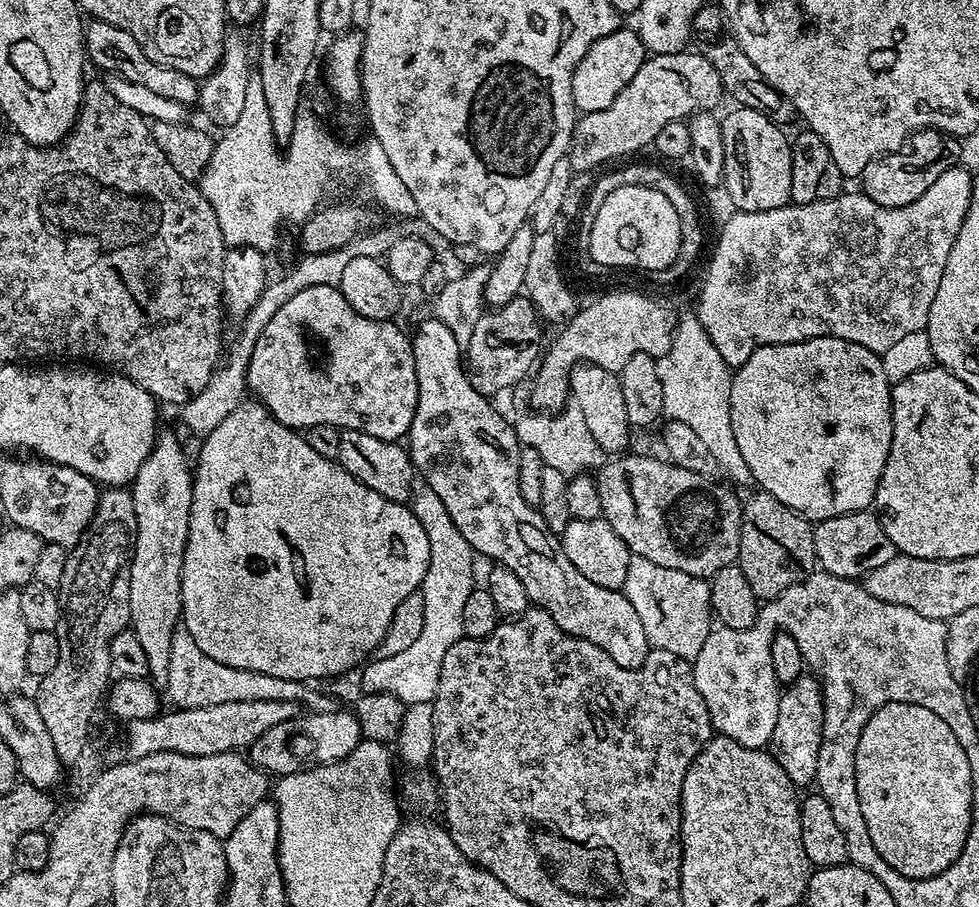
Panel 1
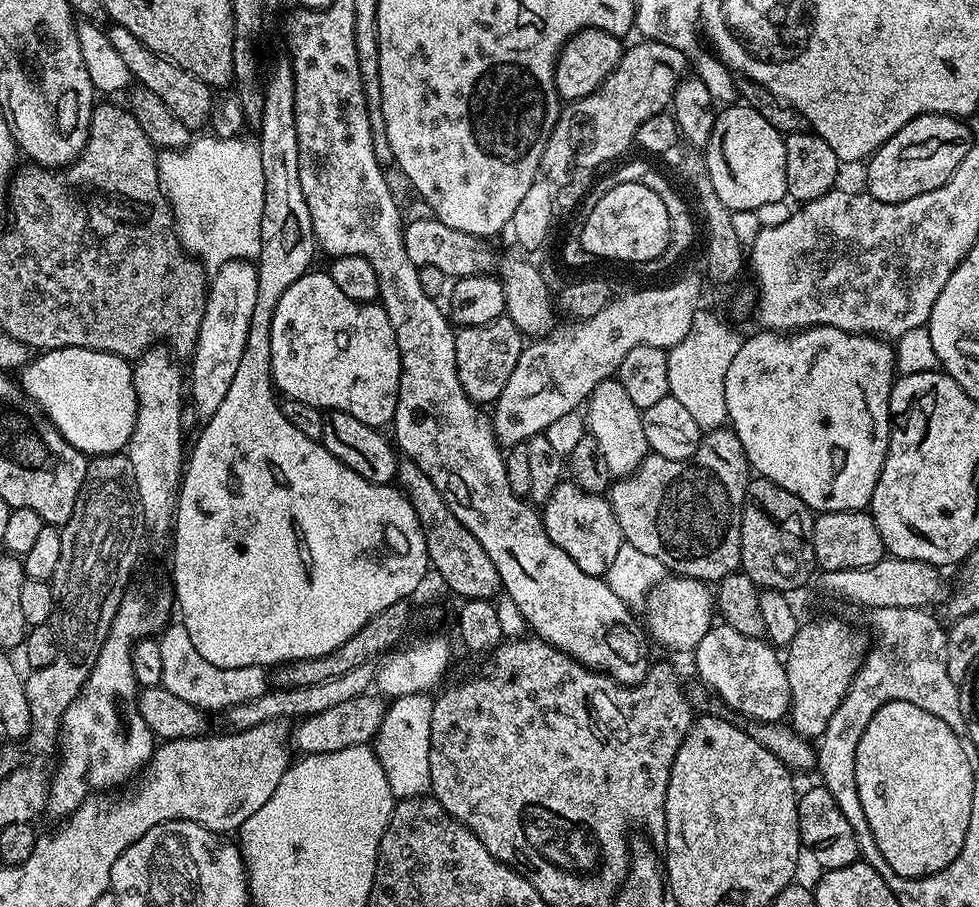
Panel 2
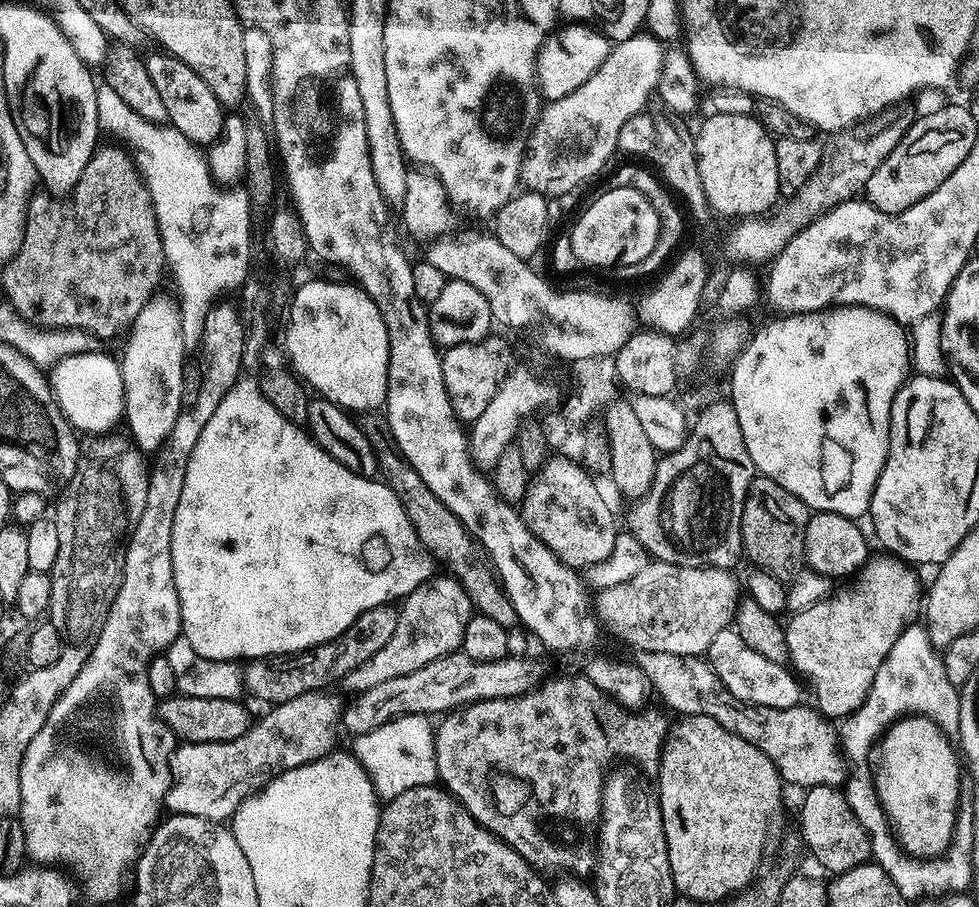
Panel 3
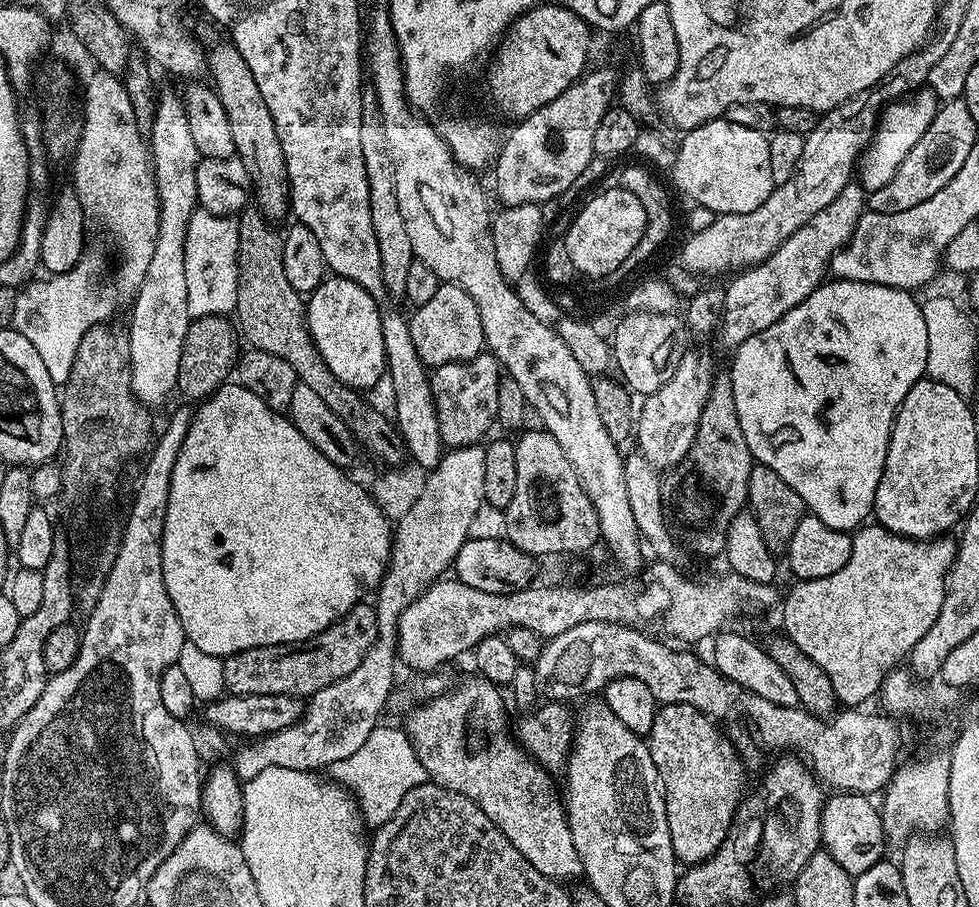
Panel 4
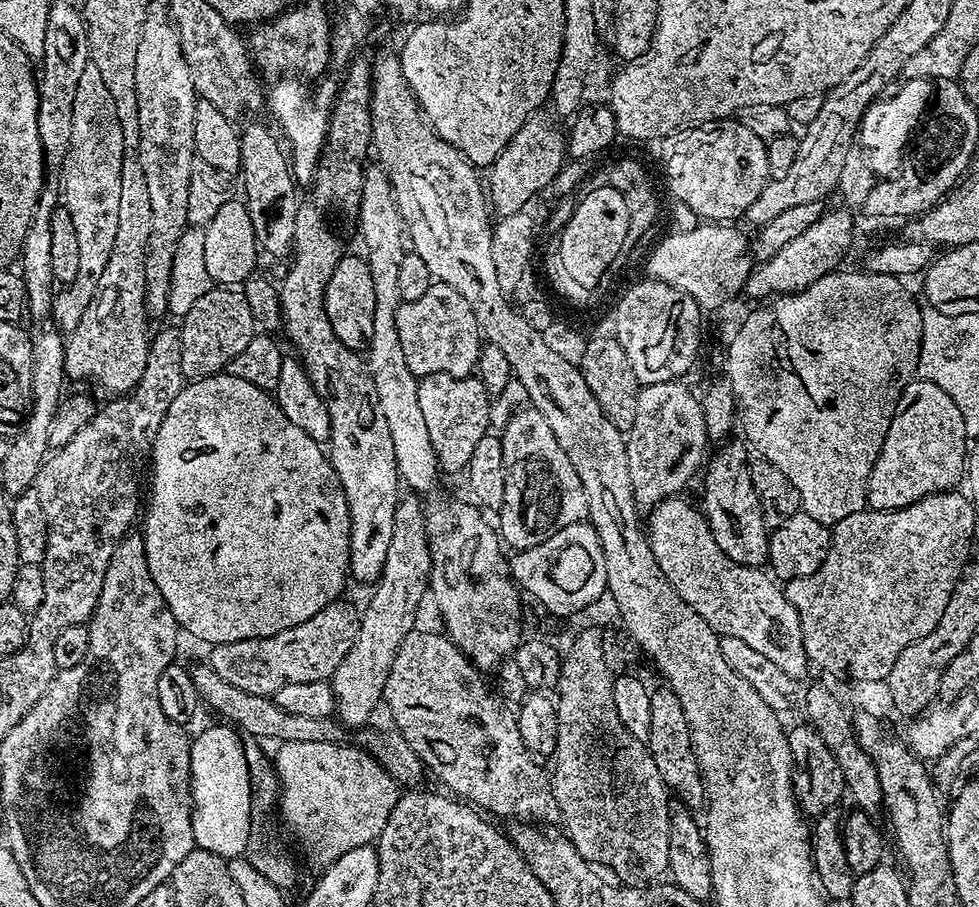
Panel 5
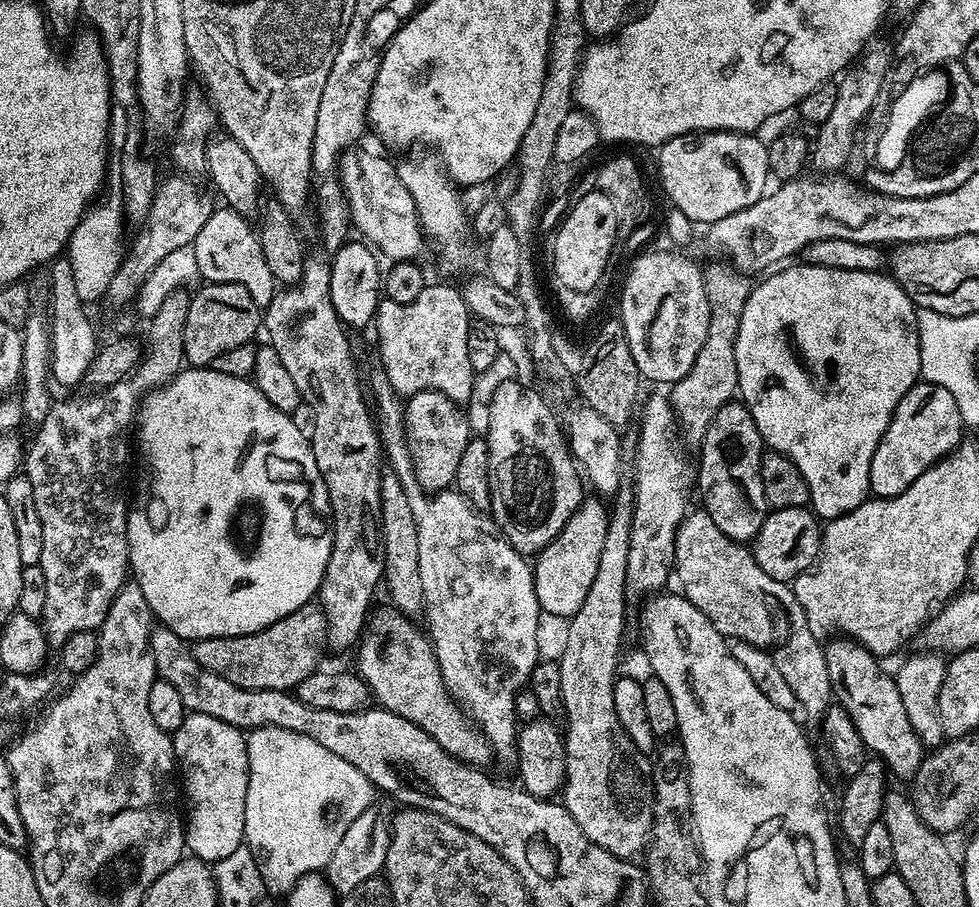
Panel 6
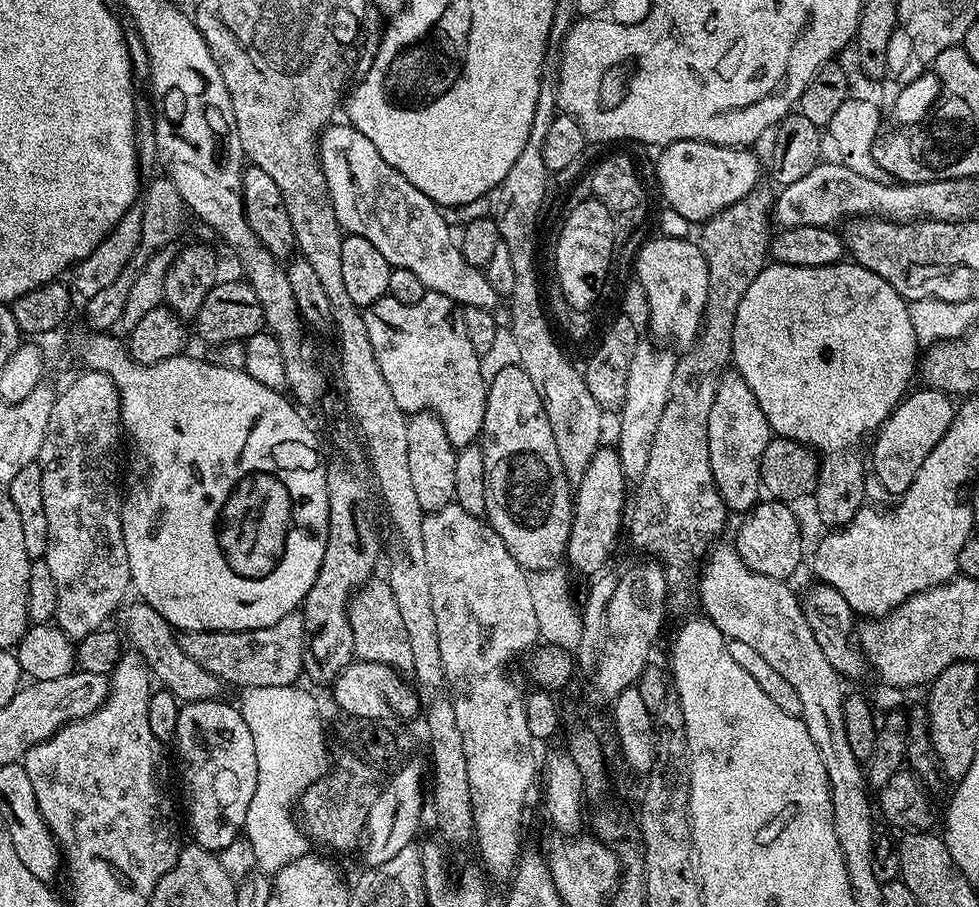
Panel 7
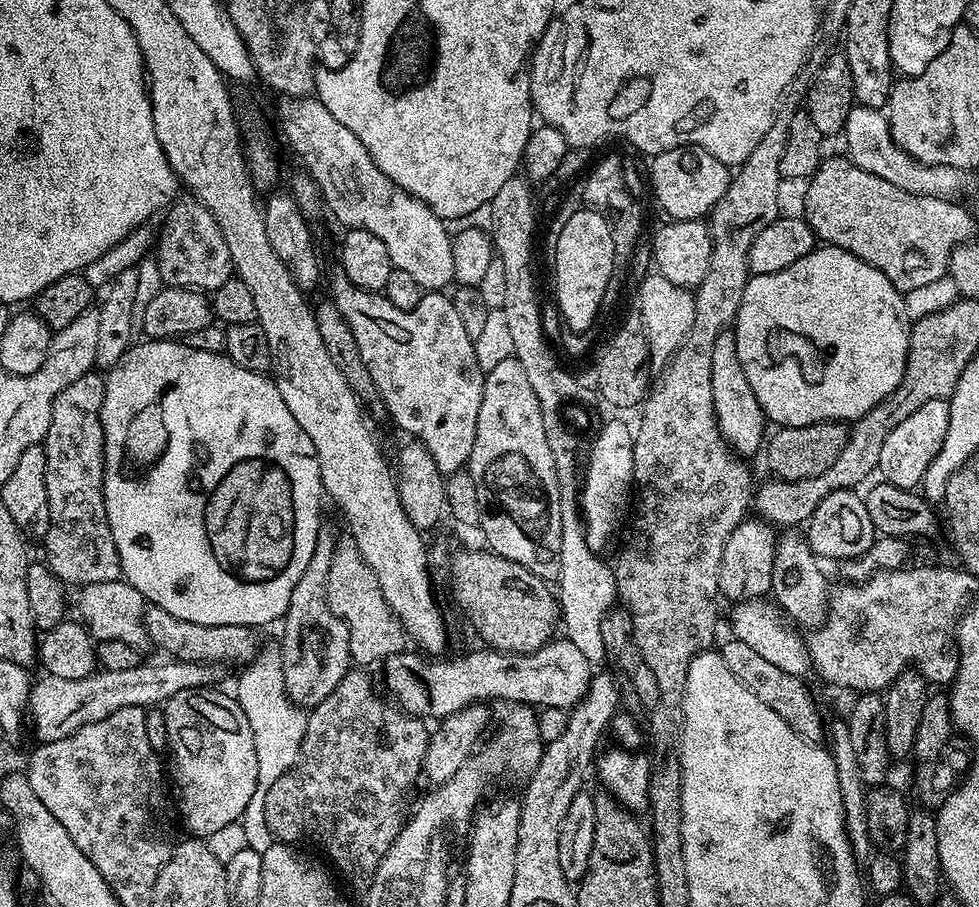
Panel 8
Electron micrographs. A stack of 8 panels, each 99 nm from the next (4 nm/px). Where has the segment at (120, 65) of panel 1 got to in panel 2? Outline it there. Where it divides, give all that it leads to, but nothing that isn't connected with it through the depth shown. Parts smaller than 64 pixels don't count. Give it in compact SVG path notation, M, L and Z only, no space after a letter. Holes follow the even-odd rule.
M112 26L107 29L107 34L110 38L110 46L114 46L114 50L118 50L122 62L126 62L135 83L139 87L149 88L151 92L158 94L158 98L162 98L162 102L166 102L166 106L174 114L174 118L178 118L178 122L182 122L189 130L200 130L196 128L209 123L214 103L214 92L210 85L199 80L194 74L190 74L185 68L179 68L173 60L161 58L157 52L150 50L141 40L134 38L134 34L130 34L130 30Z

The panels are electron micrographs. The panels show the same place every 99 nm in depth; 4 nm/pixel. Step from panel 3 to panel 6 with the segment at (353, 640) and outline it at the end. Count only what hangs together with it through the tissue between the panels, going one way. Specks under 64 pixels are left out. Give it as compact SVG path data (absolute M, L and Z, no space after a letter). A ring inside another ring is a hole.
M315 603L305 604L294 614L271 624L262 632L245 636L223 636L222 638L206 638L197 640L191 645L194 658L206 670L218 674L218 678L226 678L226 682L234 682L234 686L249 690L285 690L295 689L308 676L321 667L320 651L325 651L328 639L328 620L324 617L324 609Z

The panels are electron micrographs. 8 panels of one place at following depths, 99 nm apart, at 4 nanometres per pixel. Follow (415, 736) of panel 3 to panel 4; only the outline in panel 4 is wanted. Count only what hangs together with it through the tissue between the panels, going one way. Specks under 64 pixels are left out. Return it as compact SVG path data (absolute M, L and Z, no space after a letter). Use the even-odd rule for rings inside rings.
M378 726L371 732L362 748L328 770L331 779L347 788L358 800L362 818L372 828L384 825L394 816L406 794L427 781L425 767L413 748L405 729Z

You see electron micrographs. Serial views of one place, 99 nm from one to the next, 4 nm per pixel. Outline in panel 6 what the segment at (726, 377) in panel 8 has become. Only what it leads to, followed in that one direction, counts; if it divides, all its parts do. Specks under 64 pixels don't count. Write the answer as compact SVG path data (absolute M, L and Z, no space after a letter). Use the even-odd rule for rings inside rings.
M742 402L723 404L718 414L714 414L704 441L698 445L698 484L700 480L700 492L704 495L703 511L714 518L714 526L718 526L718 530L722 530L722 534L731 540L755 540L764 517L770 511L760 477L760 457L765 448L758 434L758 426L754 426L754 418Z

